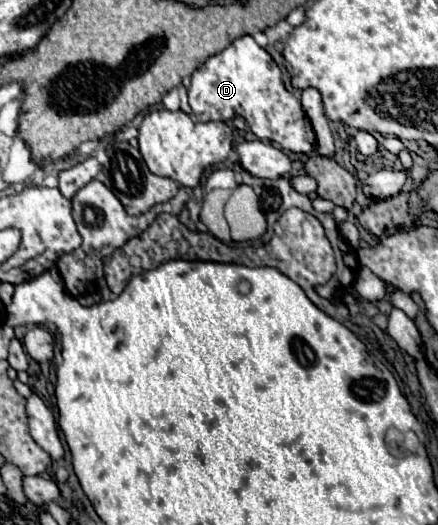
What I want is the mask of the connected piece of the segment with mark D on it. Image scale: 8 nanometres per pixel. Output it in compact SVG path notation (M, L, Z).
M241 36L219 54L213 54L191 76L189 106L199 122L243 118L259 140L275 142L283 150L311 152L315 148L315 132L307 120L301 102L285 88L281 70L271 54L251 36Z

